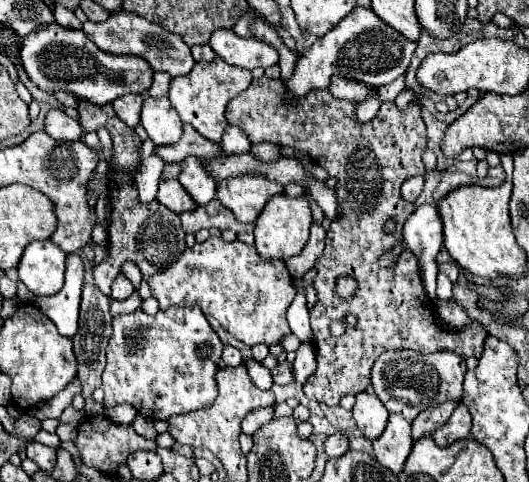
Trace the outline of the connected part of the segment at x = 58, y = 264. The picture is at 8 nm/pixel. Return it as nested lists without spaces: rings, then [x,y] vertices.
[[[52,240],[30,242],[18,264],[20,280],[36,296],[56,294],[64,286],[64,258],[66,254]]]

